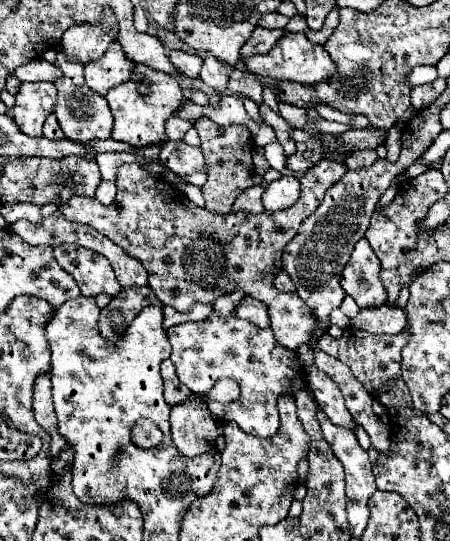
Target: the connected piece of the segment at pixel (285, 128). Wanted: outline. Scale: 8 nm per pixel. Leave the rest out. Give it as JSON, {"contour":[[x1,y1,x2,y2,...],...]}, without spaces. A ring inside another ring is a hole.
{"contour":[[261,104,259,106,259,110,261,110,261,116,263,116,263,120,265,120,265,124,269,124,273,130,275,130,275,134,277,134,277,140,281,142,281,146,285,148,285,156,291,156,291,154,295,154,297,150,295,150,295,140,291,138,291,132,293,132,293,126,279,114,279,112,275,112,275,110,271,110,267,104]]}

